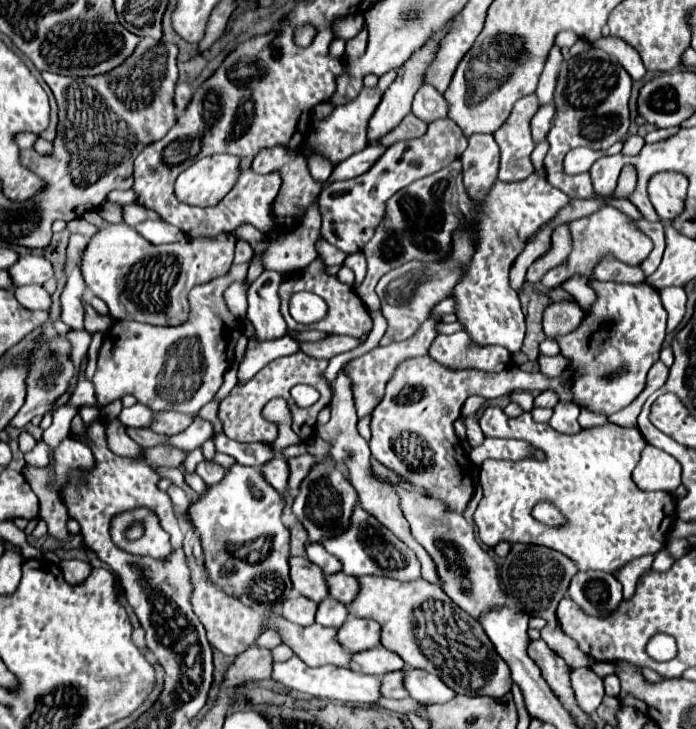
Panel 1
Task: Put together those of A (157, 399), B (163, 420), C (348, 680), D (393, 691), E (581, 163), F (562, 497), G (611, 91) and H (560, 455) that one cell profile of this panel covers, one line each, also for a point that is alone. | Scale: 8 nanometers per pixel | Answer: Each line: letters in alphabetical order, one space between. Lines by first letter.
A
B
C
D
E
F H
G

